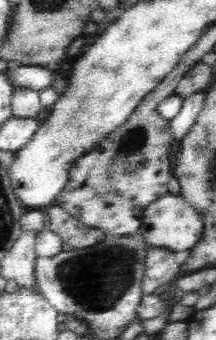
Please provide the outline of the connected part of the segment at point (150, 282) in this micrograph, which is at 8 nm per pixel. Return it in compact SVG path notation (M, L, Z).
M150 247L144 262L146 269L141 285L143 294L158 293L165 285L172 285L181 275L180 268L188 254L189 251L172 252L167 248Z

